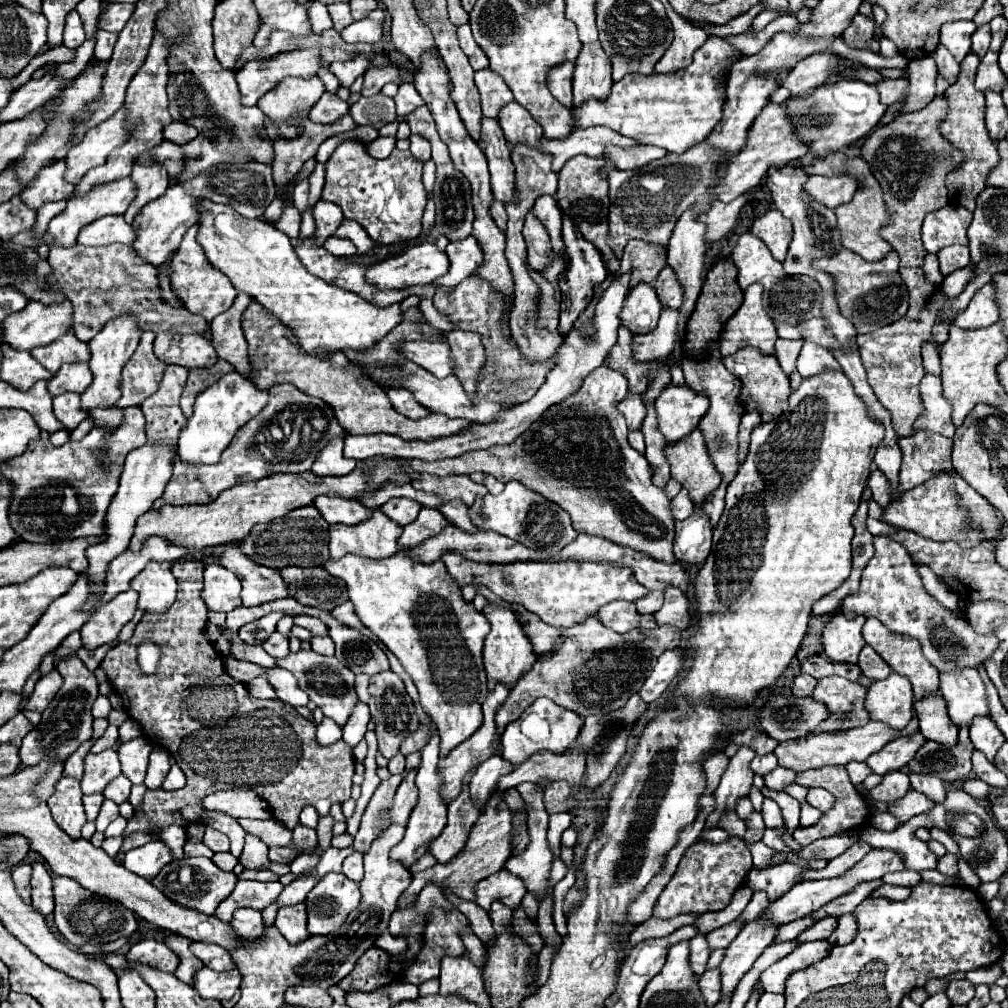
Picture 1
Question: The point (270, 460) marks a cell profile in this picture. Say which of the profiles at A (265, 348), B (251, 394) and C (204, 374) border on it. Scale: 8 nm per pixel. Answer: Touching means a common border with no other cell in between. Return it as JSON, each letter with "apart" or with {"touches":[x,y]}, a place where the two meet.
{"A":{"touches":[313,397]},"B":{"touches":[229,443]},"C":"apart"}

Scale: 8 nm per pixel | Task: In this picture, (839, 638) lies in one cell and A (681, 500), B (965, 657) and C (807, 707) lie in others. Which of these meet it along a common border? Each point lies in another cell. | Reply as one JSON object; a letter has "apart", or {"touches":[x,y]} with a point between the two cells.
{"A":"apart","B":{"touches":[851,618]},"C":"apart"}

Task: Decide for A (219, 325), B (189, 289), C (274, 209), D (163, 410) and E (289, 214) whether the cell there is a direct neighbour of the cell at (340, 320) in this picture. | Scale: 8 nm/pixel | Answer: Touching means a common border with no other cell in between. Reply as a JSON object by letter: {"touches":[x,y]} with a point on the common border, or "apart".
{"A":{"touches":[247,295]},"B":{"touches":[213,265]},"C":{"touches":[267,222]},"D":"apart","E":{"touches":[282,231]}}

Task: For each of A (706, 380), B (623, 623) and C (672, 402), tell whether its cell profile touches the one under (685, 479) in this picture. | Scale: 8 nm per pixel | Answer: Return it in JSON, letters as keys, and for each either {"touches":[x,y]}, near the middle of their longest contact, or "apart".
{"A":{"touches":[712,463]},"B":"apart","C":{"touches":[684,436]}}

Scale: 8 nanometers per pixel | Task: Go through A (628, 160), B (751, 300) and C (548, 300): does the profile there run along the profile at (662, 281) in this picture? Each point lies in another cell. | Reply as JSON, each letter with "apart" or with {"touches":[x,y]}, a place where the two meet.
{"A":"apart","B":"apart","C":"apart"}

